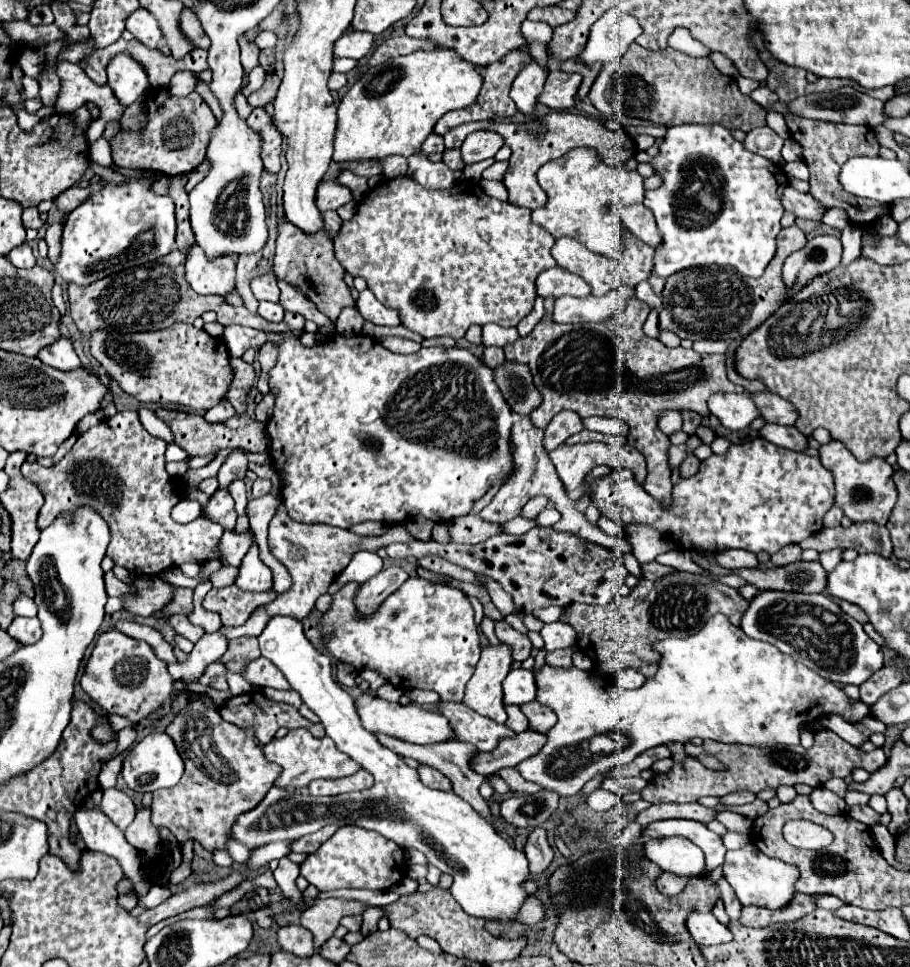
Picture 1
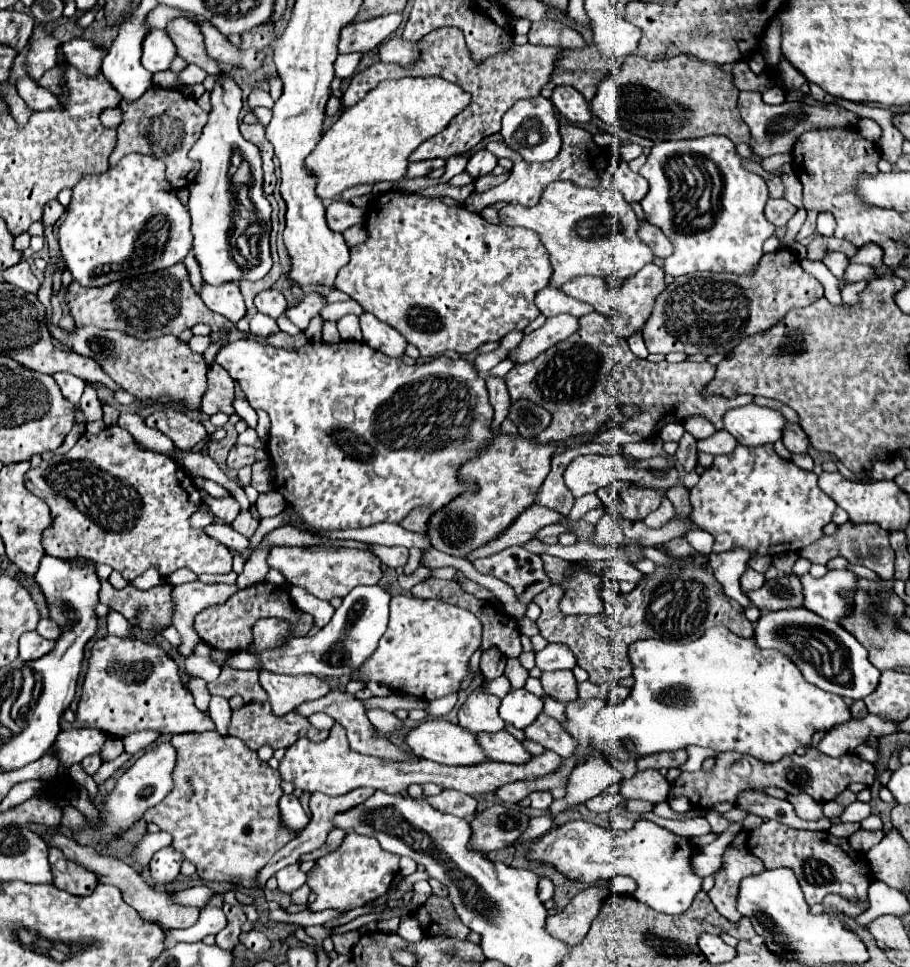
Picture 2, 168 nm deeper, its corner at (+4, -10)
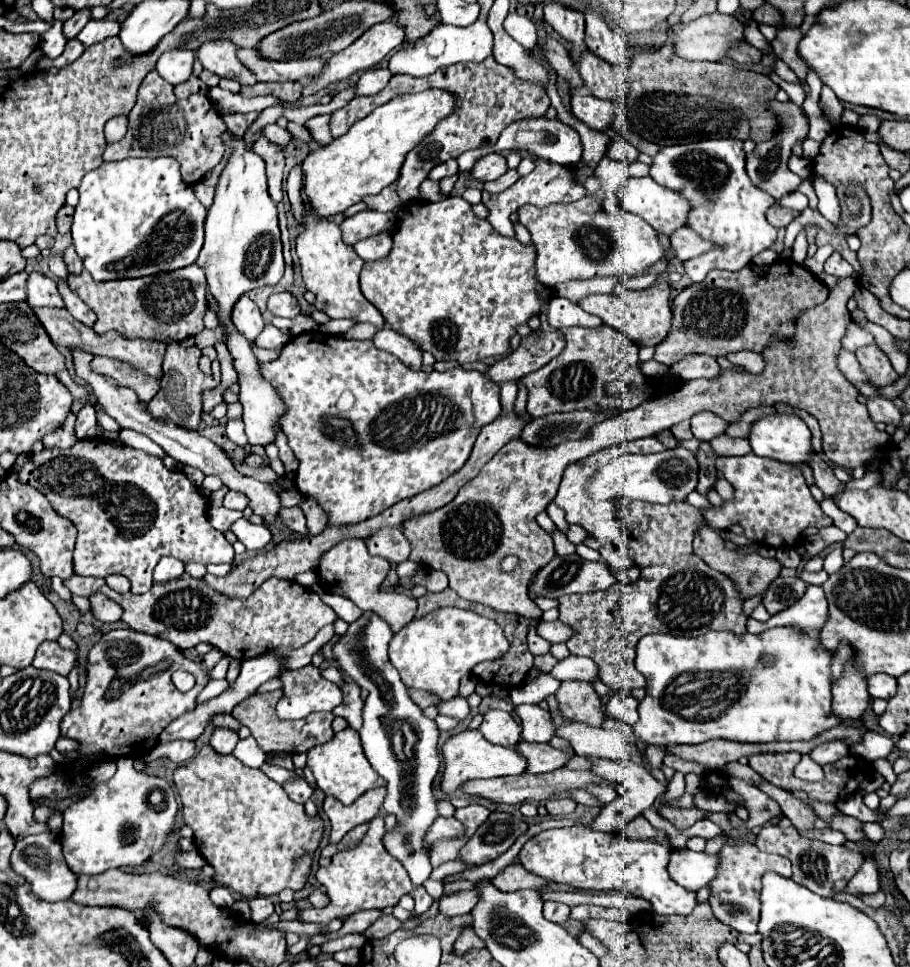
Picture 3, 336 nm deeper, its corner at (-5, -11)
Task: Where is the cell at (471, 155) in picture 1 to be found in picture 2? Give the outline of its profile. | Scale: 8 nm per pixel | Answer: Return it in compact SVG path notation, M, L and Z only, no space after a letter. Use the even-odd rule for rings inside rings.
M483 149L483 151L477 151L477 153L469 159L469 163L467 163L467 173L469 173L473 179L477 179L477 177L481 177L481 175L491 173L495 167L497 167L497 157L495 157L491 151Z

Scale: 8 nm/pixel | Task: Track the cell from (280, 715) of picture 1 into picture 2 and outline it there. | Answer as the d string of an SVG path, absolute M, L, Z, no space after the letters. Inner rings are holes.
M269 701L265 703L247 703L243 705L241 709L233 711L233 717L231 717L231 727L229 727L229 733L239 737L241 741L245 741L245 745L253 751L257 751L259 747L263 745L271 745L273 749L287 749L291 747L297 739L301 737L309 737L311 741L323 741L329 731L323 731L323 729L315 729L307 717L299 715L299 713L287 713L283 717L275 717L271 713L271 707L269 707Z

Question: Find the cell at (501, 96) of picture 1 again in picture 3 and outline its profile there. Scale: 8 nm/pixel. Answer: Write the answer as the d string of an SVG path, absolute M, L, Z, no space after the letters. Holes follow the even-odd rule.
M488 56L484 62L458 62L458 64L440 68L438 72L434 72L432 76L426 76L426 78L410 78L410 76L400 76L400 74L392 76L388 86L384 90L380 90L378 94L352 98L344 108L336 110L332 114L332 122L330 122L332 136L334 138L342 136L354 122L368 116L376 106L388 102L396 94L420 92L426 88L442 88L442 90L454 92L458 96L458 108L454 114L444 118L444 122L440 122L436 126L436 130L432 130L432 134L428 134L424 138L424 142L420 142L420 146L416 146L416 150L412 150L408 154L408 158L404 160L404 166L400 170L400 182L396 182L396 192L400 194L402 204L420 200L418 186L426 180L428 172L434 166L446 162L448 158L458 158L466 150L474 150L480 146L486 146L486 148L494 146L498 142L504 126L508 126L510 122L520 120L520 118L544 116L550 106L550 100L548 100L546 92L542 90L542 86L538 86L536 82L524 82L522 78L518 78L514 74L512 68L502 66L500 62L494 60L494 56Z

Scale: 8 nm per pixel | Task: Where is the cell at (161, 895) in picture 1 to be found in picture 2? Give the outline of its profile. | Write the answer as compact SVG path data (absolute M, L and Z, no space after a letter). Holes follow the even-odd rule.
M197 885L197 887L191 887L191 889L185 889L185 891L177 891L175 895L171 895L173 901L181 903L181 905L191 905L191 907L197 907L197 909L203 909L205 903L211 901L213 897L213 889L205 887L205 885Z

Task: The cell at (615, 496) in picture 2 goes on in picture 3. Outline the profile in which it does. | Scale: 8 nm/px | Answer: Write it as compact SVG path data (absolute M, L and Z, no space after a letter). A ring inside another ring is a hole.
M616 498L614 506L622 522L622 530L628 540L628 556L640 568L638 582L620 584L614 582L608 590L586 592L586 594L564 594L558 600L560 622L570 626L574 634L566 640L570 654L588 656L598 666L600 680L612 690L632 690L644 688L644 676L634 668L634 650L642 636L662 632L672 636L700 636L710 630L730 630L734 634L746 634L748 616L744 614L744 596L736 584L722 572L712 570L704 560L692 552L694 532L700 522L704 522L698 508L688 502L670 502L670 504L648 504L640 500Z

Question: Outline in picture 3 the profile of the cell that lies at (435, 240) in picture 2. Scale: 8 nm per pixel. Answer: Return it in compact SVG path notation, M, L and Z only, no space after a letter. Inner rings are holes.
M448 196L442 202L424 202L424 200L420 200L420 202L406 204L404 214L402 214L402 218L398 218L394 234L392 234L392 250L390 250L390 254L386 258L380 258L376 262L366 262L362 266L360 290L362 290L364 298L380 310L380 314L384 316L386 324L390 328L394 328L396 332L400 332L400 334L408 336L410 340L414 340L420 350L430 352L436 360L458 360L460 364L484 360L484 358L490 358L490 356L508 354L508 350L510 350L508 340L516 334L516 328L520 324L526 324L532 316L540 316L540 312L544 308L544 296L548 294L548 288L536 278L536 246L534 244L522 244L516 238L508 238L508 236L498 234L490 226L488 220L478 218L472 212L472 206L464 198L454 198L454 196Z

